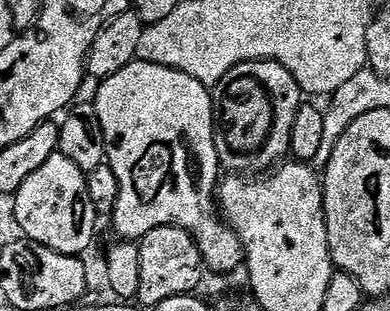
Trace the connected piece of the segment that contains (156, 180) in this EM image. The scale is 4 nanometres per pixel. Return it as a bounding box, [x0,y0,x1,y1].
[95,60,245,273]

